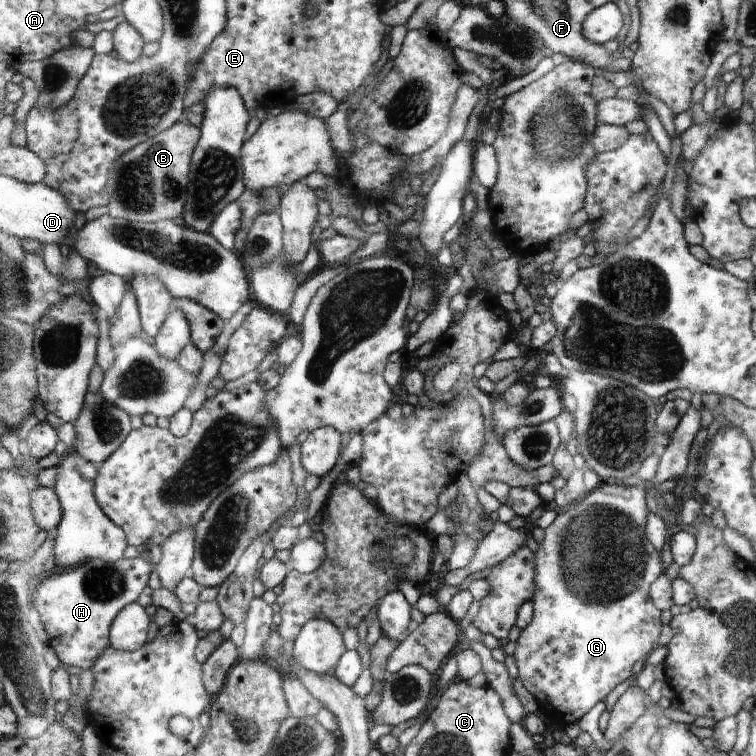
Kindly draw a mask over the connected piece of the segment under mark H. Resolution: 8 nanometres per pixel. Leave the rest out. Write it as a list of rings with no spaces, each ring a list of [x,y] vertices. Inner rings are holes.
[[[142,554],[138,558],[123,557],[114,562],[90,560],[88,564],[50,576],[38,586],[34,606],[50,636],[50,646],[66,666],[80,670],[92,668],[111,646],[110,632],[116,616],[127,604],[137,602],[154,565]]]

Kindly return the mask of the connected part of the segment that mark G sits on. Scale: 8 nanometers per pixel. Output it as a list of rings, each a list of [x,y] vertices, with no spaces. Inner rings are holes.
[[[606,482],[601,483],[594,491],[588,492],[586,498],[559,510],[556,519],[544,529],[544,540],[540,542],[538,552],[536,552],[535,599],[532,600],[534,614],[530,624],[520,632],[513,657],[518,668],[520,682],[534,696],[536,710],[550,722],[551,727],[555,725],[564,729],[569,724],[577,723],[590,708],[594,708],[598,702],[604,701],[614,686],[628,680],[632,676],[632,666],[638,660],[644,660],[654,650],[654,646],[658,642],[658,634],[662,630],[660,609],[652,604],[650,588],[662,574],[662,564],[660,564],[660,554],[656,552],[657,548],[648,540],[647,530],[644,530],[644,526],[647,526],[644,518],[648,518],[646,490],[644,488],[640,488],[638,483],[622,485],[616,482]]]

